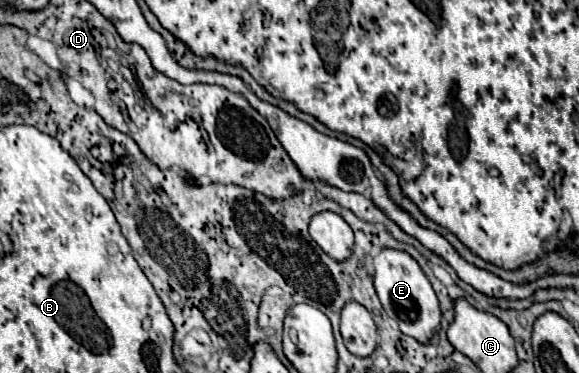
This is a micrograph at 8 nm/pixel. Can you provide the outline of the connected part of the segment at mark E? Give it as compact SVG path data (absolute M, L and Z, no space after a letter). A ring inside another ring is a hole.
M383 248L375 258L373 258L373 284L377 290L377 296L387 312L391 316L403 334L417 338L419 342L429 342L433 334L439 330L441 322L441 310L439 310L439 300L435 296L435 290L427 276L423 274L421 266L417 260L413 260L411 254L405 250L393 250L393 248Z

